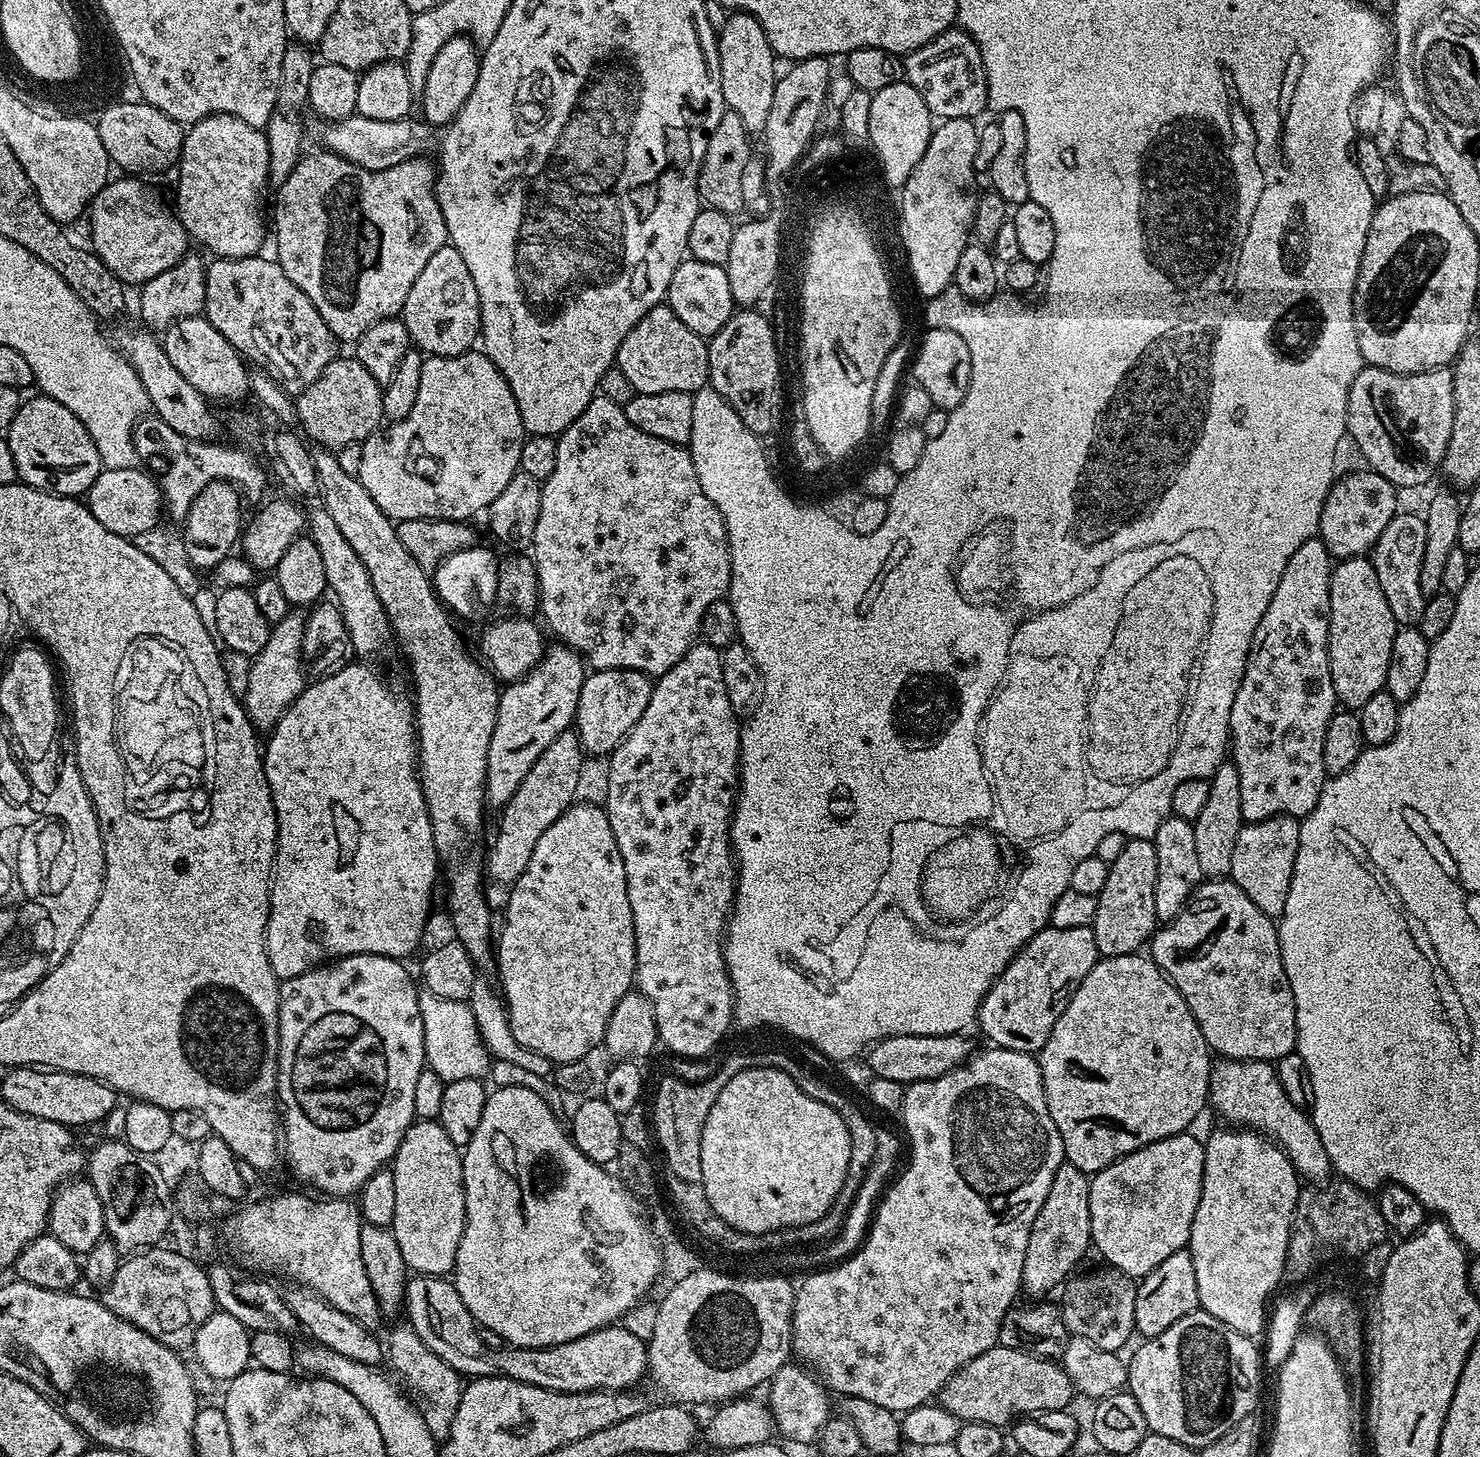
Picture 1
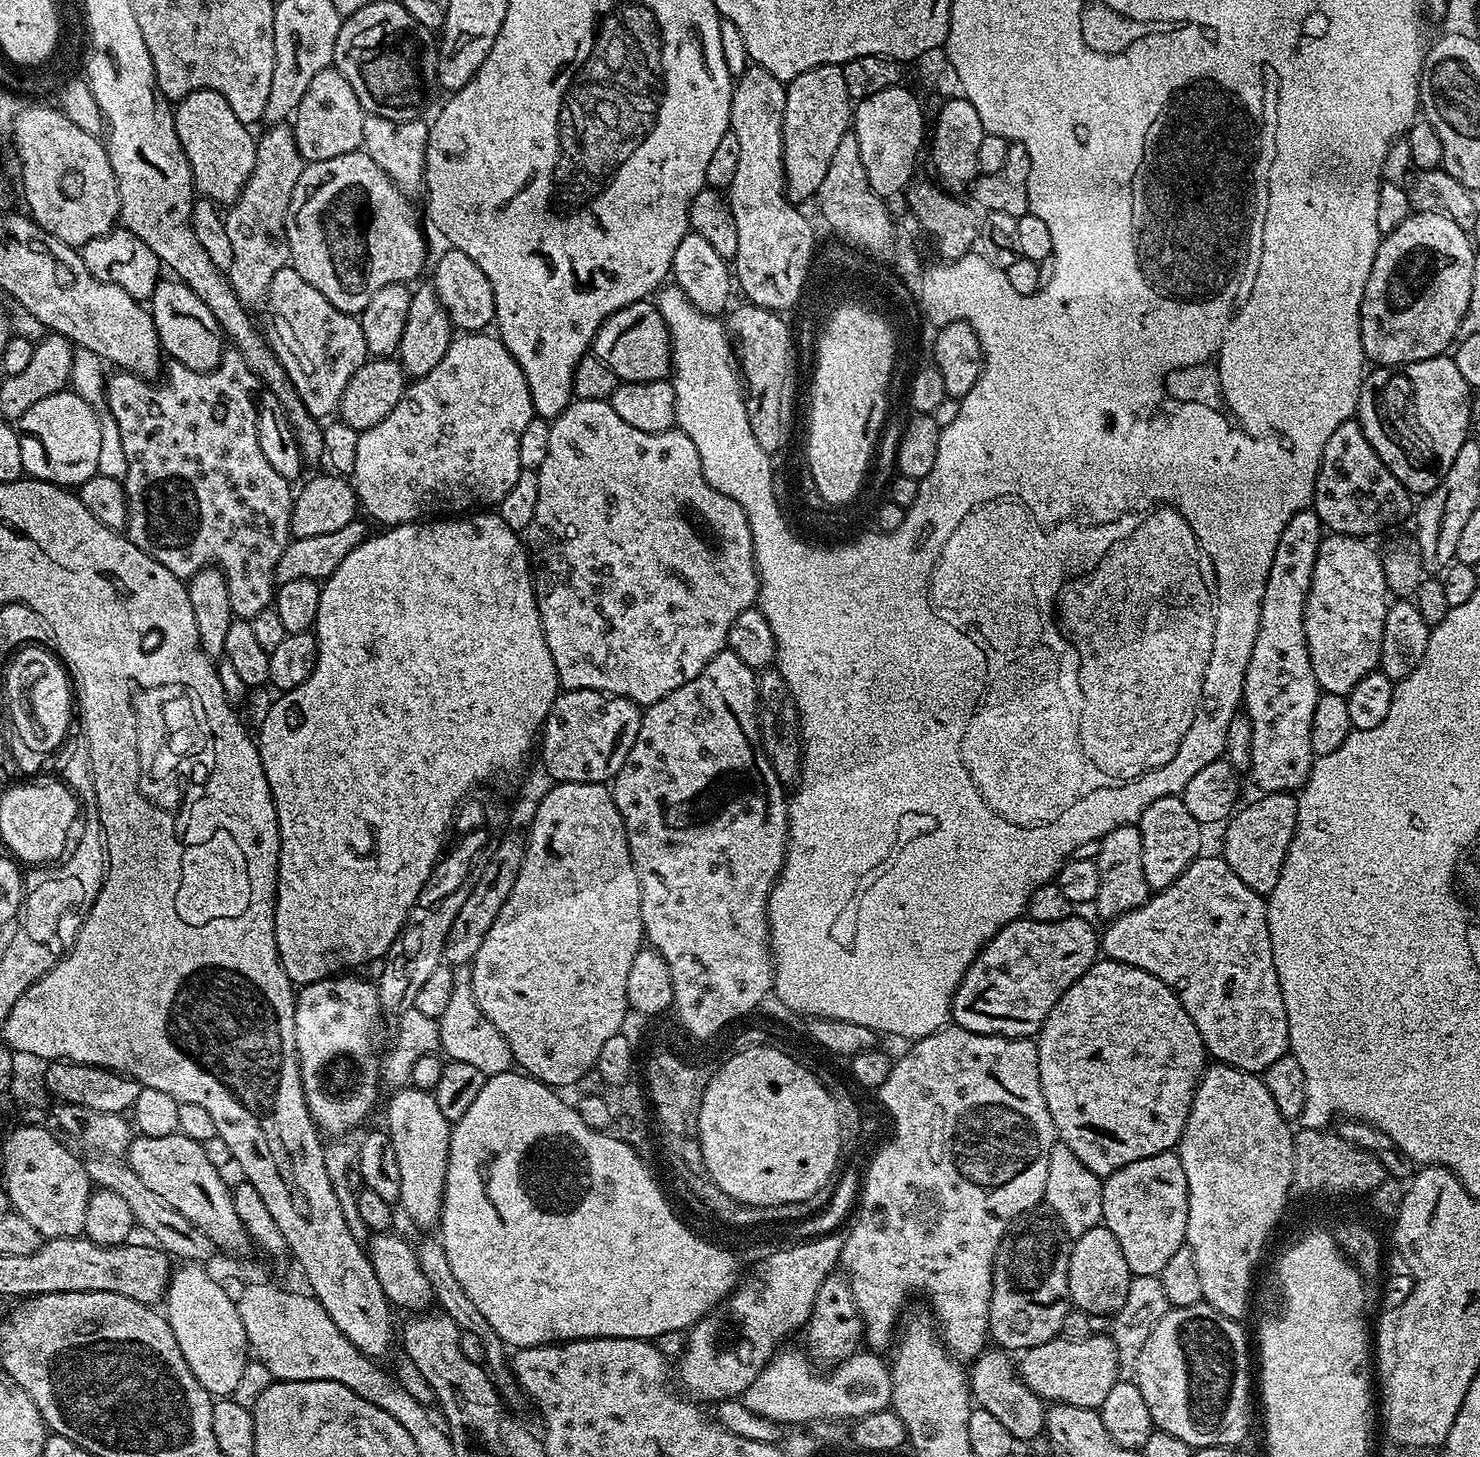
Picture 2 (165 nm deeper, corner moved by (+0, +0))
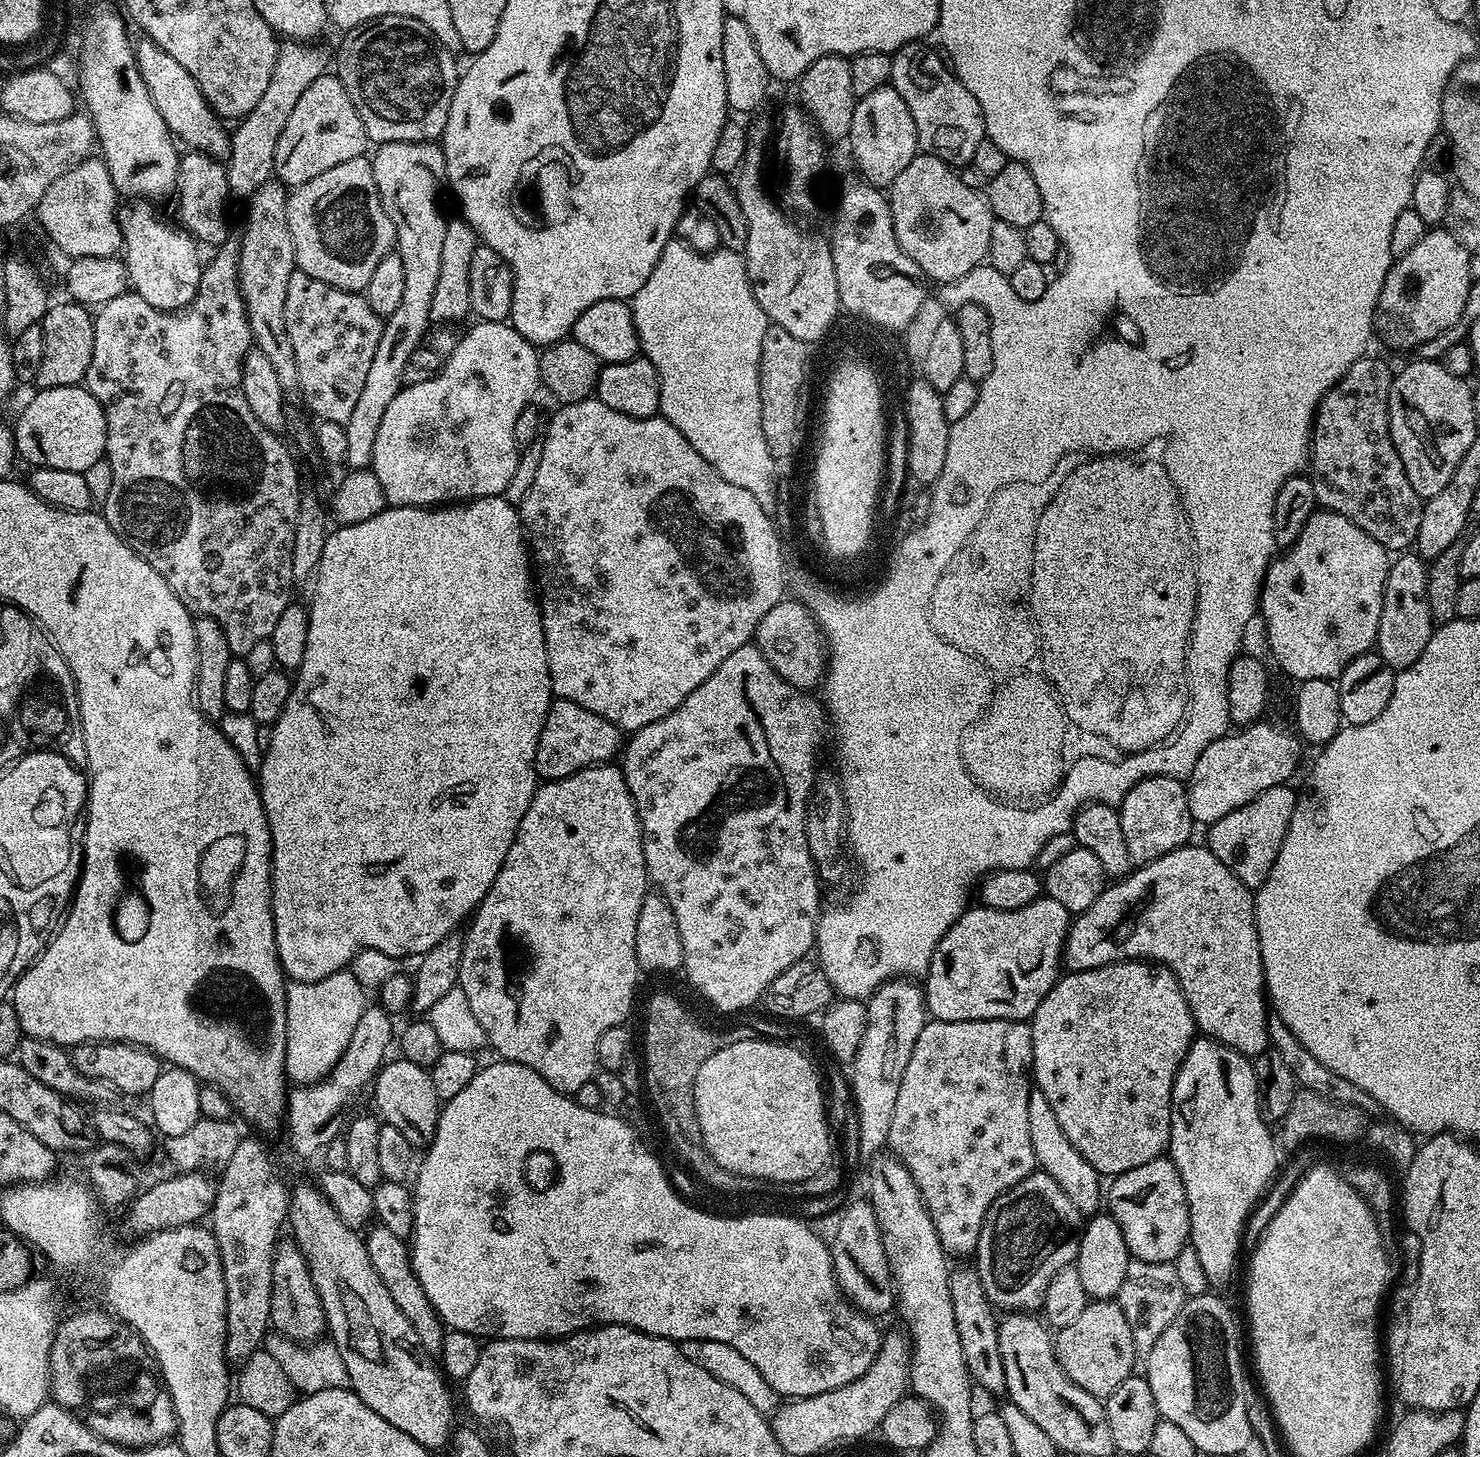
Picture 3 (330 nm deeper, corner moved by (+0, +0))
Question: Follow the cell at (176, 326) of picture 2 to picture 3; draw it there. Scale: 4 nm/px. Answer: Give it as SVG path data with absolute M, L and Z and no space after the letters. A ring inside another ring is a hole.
M132 202L119 217L124 239L122 259L128 271L131 291L137 292L150 306L163 312L177 312L196 297L202 271L202 259L196 253L197 241L183 227L159 220L144 202Z

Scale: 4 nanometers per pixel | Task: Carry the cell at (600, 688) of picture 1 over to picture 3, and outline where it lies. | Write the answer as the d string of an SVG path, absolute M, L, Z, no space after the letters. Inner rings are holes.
M553 699L536 747L536 775L541 781L561 780L583 768L606 764L621 751L622 732L606 718L569 700Z

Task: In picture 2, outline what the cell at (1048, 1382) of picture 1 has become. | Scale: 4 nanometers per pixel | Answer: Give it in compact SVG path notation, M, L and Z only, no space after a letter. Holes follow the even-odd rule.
M1093 1334L1078 1342L1057 1338L1042 1346L1027 1349L1019 1360L1018 1379L1035 1396L1052 1404L1069 1404L1098 1410L1102 1402L1106 1402L1106 1394L1110 1394L1110 1390L1114 1390L1118 1382L1118 1358L1115 1344L1108 1334Z

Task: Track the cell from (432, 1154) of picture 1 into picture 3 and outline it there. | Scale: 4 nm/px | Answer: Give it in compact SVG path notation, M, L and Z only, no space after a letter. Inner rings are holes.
M403 1058L395 1059L389 1059L381 1067L370 1088L370 1093L380 1107L379 1119L394 1126L394 1130L399 1130L410 1141L413 1150L427 1149L436 1133L442 1101L438 1094L434 1094L434 1082L429 1069Z

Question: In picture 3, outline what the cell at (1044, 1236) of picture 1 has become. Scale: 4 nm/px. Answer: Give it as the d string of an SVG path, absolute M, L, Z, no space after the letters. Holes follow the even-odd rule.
M1038 1090L1029 1091L1027 1114L1030 1117L1030 1146L1034 1146L1036 1168L1050 1174L1050 1178L1054 1178L1054 1182L1066 1190L1066 1198L1078 1206L1081 1217L1088 1218L1099 1213L1102 1208L1102 1177L1094 1170L1094 1166L1090 1166L1090 1162L1086 1162L1086 1158L1082 1158L1082 1154L1078 1154L1078 1150L1074 1150L1070 1138L1066 1138L1066 1133L1062 1131L1046 1094Z

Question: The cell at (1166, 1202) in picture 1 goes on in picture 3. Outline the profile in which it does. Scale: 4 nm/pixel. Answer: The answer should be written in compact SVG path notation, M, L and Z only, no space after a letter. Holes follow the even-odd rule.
M1161 1158L1146 1162L1146 1166L1134 1166L1111 1181L1106 1188L1106 1208L1125 1236L1128 1255L1133 1260L1154 1263L1172 1263L1179 1252L1189 1243L1190 1218L1188 1217L1188 1199L1182 1186L1182 1178L1172 1165L1171 1159Z

